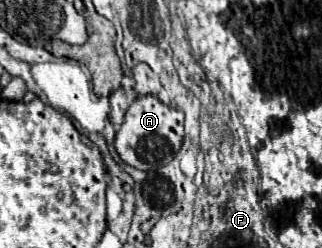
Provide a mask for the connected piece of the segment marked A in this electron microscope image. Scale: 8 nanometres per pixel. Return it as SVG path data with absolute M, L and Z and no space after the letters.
M138 95L136 101L126 111L126 119L120 125L114 147L120 159L140 171L152 171L168 165L182 147L184 137L184 113L164 105L154 95Z

